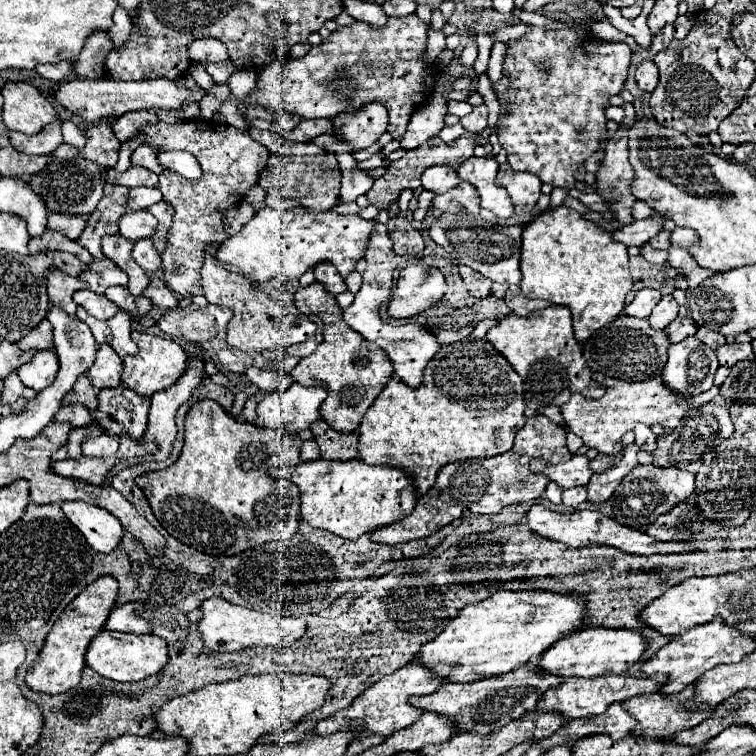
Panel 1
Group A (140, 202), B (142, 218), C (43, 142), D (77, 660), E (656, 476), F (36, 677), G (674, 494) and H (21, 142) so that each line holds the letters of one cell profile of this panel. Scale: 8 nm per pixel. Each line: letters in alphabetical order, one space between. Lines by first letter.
A
B
C H
D F
E G

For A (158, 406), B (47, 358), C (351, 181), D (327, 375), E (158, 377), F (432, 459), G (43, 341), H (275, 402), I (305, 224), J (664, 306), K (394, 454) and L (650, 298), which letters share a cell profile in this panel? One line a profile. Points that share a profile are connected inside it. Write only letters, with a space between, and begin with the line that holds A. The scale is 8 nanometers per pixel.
A
B
C
D
E
F K
G
H
I
J
L

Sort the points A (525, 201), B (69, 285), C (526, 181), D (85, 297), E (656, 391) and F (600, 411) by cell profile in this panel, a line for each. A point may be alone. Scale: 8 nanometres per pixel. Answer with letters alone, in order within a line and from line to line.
A C
B
D
E F

